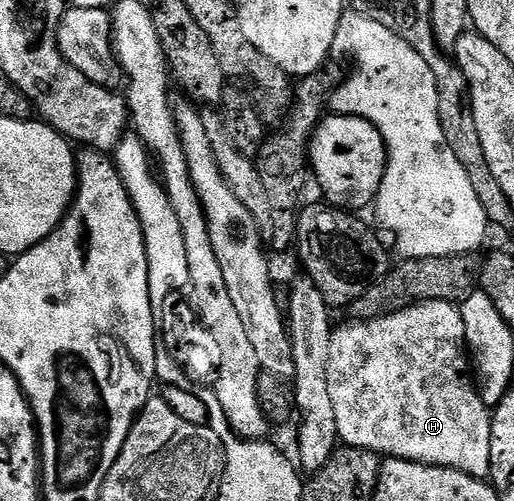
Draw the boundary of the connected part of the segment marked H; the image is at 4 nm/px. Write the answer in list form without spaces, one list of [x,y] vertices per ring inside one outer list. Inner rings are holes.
[[[434,299],[433,301],[429,301],[428,303],[417,303],[413,307],[407,307],[403,311],[398,311],[397,313],[393,313],[392,315],[386,315],[385,317],[381,317],[380,319],[368,319],[366,321],[351,321],[348,322],[348,327],[339,327],[336,326],[333,331],[333,339],[336,344],[339,343],[343,347],[355,347],[355,352],[351,355],[351,364],[347,367],[347,379],[351,382],[351,388],[347,391],[347,399],[351,402],[351,415],[344,414],[342,419],[340,420],[339,425],[339,436],[342,439],[342,442],[349,447],[360,447],[361,449],[369,449],[370,451],[376,451],[381,457],[390,457],[392,459],[408,459],[409,461],[413,461],[414,463],[428,463],[431,467],[452,467],[453,469],[457,469],[461,473],[465,473],[466,475],[471,475],[474,479],[481,479],[484,481],[490,480],[491,477],[491,421],[493,418],[492,408],[489,406],[487,408],[487,403],[485,400],[479,396],[479,391],[475,388],[476,380],[473,378],[471,380],[471,375],[467,372],[467,363],[469,367],[469,348],[467,345],[467,326],[465,325],[465,321],[463,320],[463,312],[460,310],[458,306],[454,303],[447,303],[446,301],[437,301]]]

